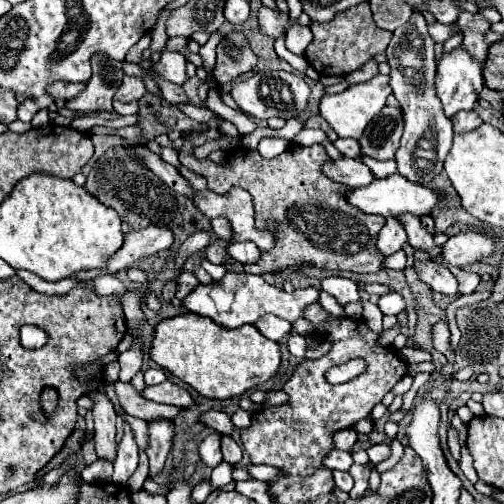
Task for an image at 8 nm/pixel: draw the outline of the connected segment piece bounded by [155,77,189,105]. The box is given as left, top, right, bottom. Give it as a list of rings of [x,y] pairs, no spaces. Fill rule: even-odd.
[[[161,77],[159,79],[155,79],[157,83],[159,83],[159,87],[161,87],[161,93],[163,93],[163,99],[165,101],[169,101],[169,103],[189,103],[187,101],[187,95],[185,95],[185,91],[183,91],[183,87],[181,85],[175,85],[175,83],[169,83],[169,81],[163,81]]]

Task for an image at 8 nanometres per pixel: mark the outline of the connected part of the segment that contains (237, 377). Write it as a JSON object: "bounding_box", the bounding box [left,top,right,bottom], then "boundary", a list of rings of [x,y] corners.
{"bounding_box":[149,313,281,399],"boundary":[[[181,313],[171,319],[163,319],[155,327],[155,337],[149,349],[151,359],[167,369],[177,379],[185,381],[199,395],[209,399],[229,399],[243,395],[255,385],[271,379],[281,363],[279,345],[263,337],[255,325],[243,325],[239,329],[223,329],[211,319],[195,313]]]}

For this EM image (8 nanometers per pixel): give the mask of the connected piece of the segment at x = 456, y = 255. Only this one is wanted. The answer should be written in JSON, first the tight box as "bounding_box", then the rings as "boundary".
{"bounding_box":[443,231,495,267],"boundary":[[[465,231],[465,233],[453,235],[443,245],[443,259],[449,261],[451,265],[465,267],[465,265],[483,261],[493,251],[495,251],[495,239],[491,235]]]}

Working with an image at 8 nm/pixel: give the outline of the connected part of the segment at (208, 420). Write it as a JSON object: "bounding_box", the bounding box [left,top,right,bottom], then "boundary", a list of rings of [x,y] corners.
{"bounding_box":[199,411,233,435],"boundary":[[[207,411],[207,413],[199,415],[199,423],[219,431],[221,435],[229,435],[229,431],[233,429],[231,417],[227,413],[221,413],[221,411]]]}

